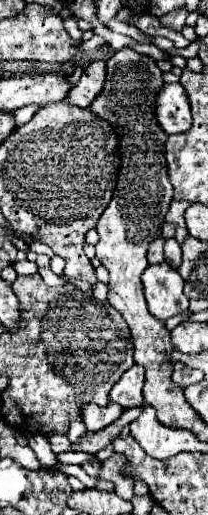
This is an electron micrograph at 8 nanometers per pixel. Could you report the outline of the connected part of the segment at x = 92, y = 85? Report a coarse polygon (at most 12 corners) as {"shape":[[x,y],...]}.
{"shape":[[92,61],[66,101],[88,107],[102,91],[106,65]]}

